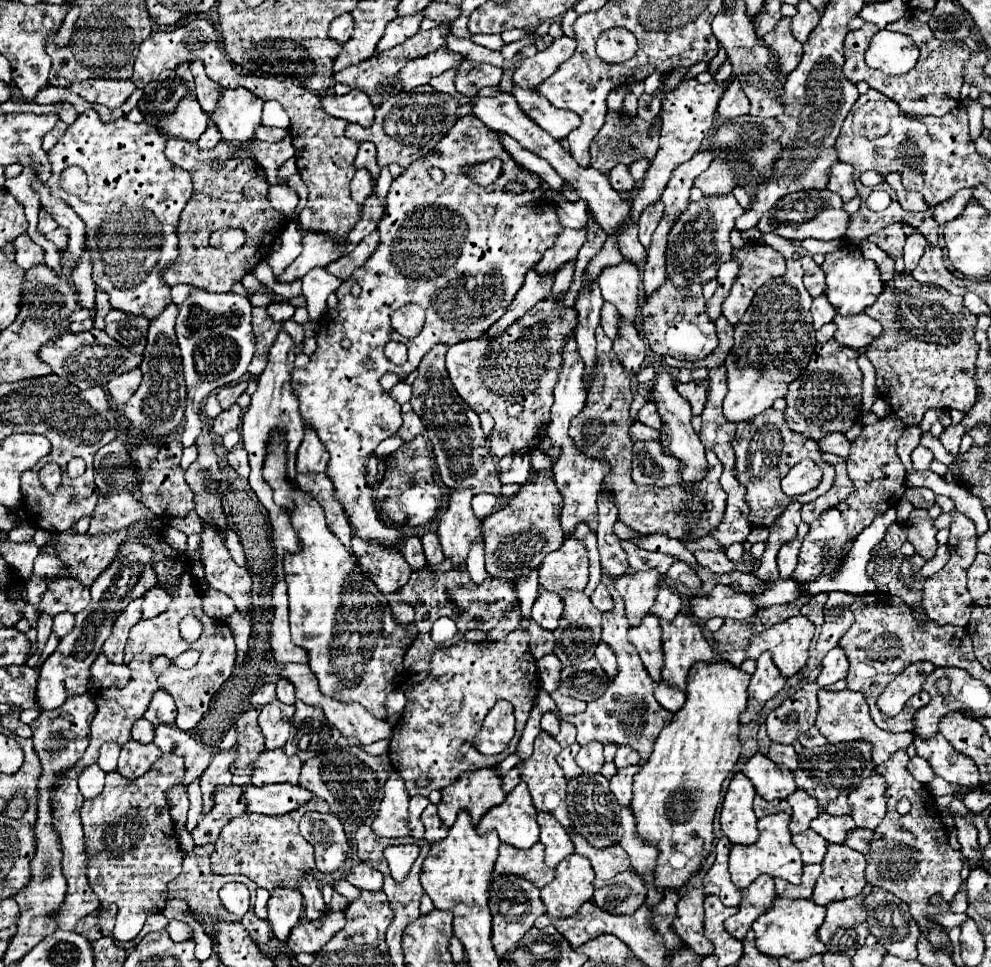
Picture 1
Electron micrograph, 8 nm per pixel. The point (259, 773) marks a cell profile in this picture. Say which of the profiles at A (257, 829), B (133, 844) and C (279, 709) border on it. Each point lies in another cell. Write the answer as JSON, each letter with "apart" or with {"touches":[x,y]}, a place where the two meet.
{"A":"apart","B":"apart","C":{"touches":[274,748]}}

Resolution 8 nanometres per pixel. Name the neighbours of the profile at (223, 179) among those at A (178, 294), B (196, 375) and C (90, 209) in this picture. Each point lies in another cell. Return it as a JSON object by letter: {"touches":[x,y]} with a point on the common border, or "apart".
{"A":{"touches":[184,283]},"B":{"touches":[213,291]},"C":{"touches":[177,223]}}

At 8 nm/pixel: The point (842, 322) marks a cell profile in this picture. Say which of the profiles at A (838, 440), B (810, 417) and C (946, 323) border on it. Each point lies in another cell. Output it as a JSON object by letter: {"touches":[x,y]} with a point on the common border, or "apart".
{"A":"apart","B":{"touches":[844,345]},"C":{"touches":[878,322]}}

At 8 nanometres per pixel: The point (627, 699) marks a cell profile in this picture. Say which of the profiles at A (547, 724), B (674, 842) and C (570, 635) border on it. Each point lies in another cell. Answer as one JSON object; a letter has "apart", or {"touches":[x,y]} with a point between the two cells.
{"A":{"touches":[544,714]},"B":{"touches":[656,739]},"C":{"touches":[601,626]}}

